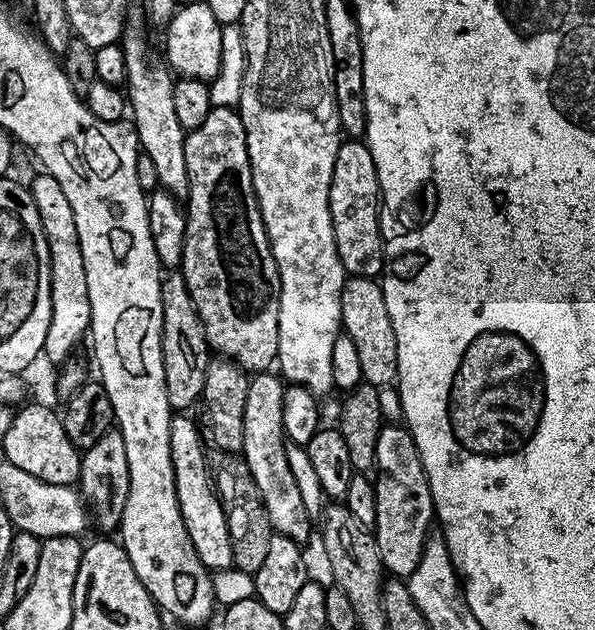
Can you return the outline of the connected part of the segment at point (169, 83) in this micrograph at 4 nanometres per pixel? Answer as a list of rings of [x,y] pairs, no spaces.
[[[138,16],[129,17],[126,27],[122,30],[120,41],[124,50],[124,62],[128,65],[124,92],[128,97],[129,115],[131,117],[134,115],[132,123],[136,144],[141,152],[152,158],[159,185],[173,196],[185,198],[188,194],[188,162],[184,162],[187,129],[180,126],[180,118],[176,118],[176,106],[172,102],[176,80],[169,67],[161,64],[161,68],[160,65],[150,61],[150,40],[146,37],[147,25],[143,17]]]

